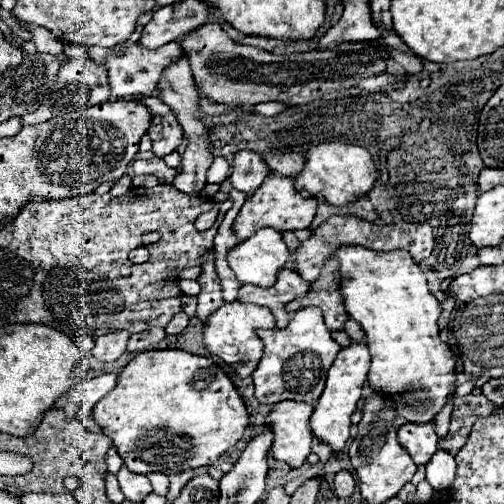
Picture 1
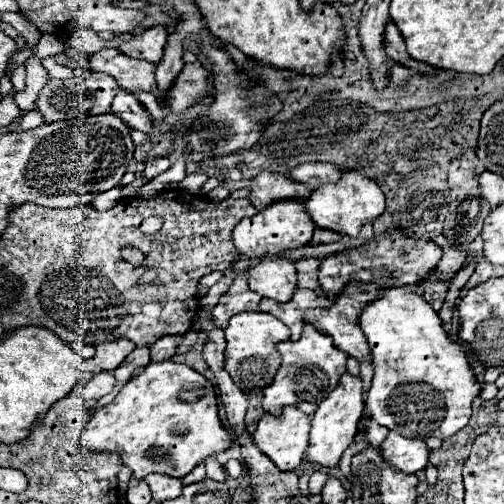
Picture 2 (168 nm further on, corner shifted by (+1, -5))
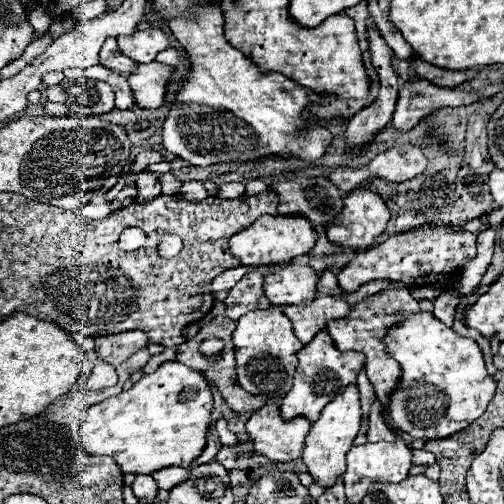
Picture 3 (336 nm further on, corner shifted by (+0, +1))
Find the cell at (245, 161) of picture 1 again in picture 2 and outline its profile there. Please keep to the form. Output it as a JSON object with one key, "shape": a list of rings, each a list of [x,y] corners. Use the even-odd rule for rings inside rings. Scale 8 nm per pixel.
{"shape":[[[261,172],[253,178],[253,188],[249,192],[249,198],[253,206],[257,206],[257,210],[263,210],[263,206],[271,206],[273,202],[279,200],[309,198],[309,192],[313,192],[311,186],[301,186],[299,182],[293,182],[289,176]]]}

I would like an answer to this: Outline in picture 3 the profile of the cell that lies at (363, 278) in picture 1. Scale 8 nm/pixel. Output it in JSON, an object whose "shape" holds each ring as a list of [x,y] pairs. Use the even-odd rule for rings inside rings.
{"shape":[[[418,312],[390,326],[384,346],[402,368],[396,388],[388,394],[388,402],[382,408],[382,418],[392,430],[422,440],[446,438],[484,414],[496,382],[486,372],[482,350],[472,338],[458,336],[430,312]]]}

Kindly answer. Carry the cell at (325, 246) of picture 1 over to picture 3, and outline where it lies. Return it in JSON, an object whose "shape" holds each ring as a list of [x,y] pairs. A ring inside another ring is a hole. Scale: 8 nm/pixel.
{"shape":[[[444,226],[436,228],[420,228],[414,232],[390,236],[386,242],[366,248],[354,256],[352,262],[348,262],[338,272],[338,284],[346,292],[354,292],[358,286],[370,280],[396,280],[404,282],[406,286],[424,286],[434,284],[436,276],[440,274],[452,274],[462,270],[464,264],[468,264],[476,256],[476,236],[470,232],[458,230],[450,232]]]}

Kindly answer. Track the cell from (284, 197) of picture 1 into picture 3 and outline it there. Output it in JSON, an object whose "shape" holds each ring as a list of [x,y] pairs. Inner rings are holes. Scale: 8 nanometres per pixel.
{"shape":[[[260,216],[248,228],[230,238],[230,252],[246,266],[260,264],[286,264],[300,254],[308,254],[316,242],[316,230],[304,216]]]}

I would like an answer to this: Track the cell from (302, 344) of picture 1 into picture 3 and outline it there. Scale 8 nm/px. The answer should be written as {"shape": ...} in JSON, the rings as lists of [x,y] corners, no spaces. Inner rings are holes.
{"shape":[[[320,330],[300,352],[298,352],[298,366],[292,390],[282,398],[280,414],[284,420],[294,416],[306,416],[310,422],[318,420],[322,408],[348,384],[356,382],[356,374],[362,370],[362,354],[360,352],[340,352],[334,342],[330,340],[326,330]]]}

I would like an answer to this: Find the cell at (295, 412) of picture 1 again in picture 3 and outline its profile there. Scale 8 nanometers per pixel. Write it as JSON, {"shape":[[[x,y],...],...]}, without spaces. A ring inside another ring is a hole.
{"shape":[[[274,402],[264,404],[246,422],[246,432],[254,440],[254,450],[268,456],[272,462],[294,462],[302,456],[302,444],[310,430],[310,420],[296,416],[282,420]]]}

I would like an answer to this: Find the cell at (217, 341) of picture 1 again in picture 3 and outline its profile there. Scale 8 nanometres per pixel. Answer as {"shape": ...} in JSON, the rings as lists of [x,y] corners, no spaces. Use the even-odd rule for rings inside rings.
{"shape":[[[276,308],[246,312],[232,334],[238,384],[250,394],[264,394],[268,398],[282,398],[292,384],[294,368],[298,364],[296,352],[304,346],[292,332],[292,322]]]}

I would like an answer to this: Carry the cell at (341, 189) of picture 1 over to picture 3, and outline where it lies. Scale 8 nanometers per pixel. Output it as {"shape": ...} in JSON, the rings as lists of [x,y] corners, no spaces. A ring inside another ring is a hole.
{"shape":[[[354,188],[346,196],[342,196],[342,212],[340,216],[326,226],[326,236],[334,244],[342,244],[344,248],[364,250],[374,246],[374,238],[380,236],[390,220],[390,210],[382,196],[372,188]]]}

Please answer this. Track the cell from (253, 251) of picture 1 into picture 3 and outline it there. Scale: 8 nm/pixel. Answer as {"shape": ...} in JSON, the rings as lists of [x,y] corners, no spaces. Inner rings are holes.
{"shape":[[[278,266],[264,276],[264,294],[272,304],[310,304],[316,294],[316,272],[310,266]]]}

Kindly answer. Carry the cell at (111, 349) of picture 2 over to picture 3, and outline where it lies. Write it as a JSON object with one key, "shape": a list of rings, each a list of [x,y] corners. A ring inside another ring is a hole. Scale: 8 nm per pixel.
{"shape":[[[130,330],[130,332],[120,332],[120,334],[106,334],[96,338],[96,350],[98,356],[118,368],[132,352],[138,348],[144,348],[148,344],[148,338],[144,332]]]}

